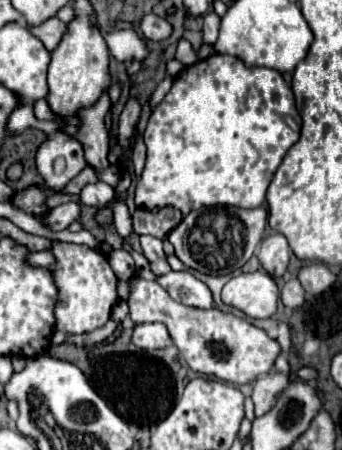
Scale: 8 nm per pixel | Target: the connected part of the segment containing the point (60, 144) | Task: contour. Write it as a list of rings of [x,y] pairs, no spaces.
[[[64,130],[48,136],[36,152],[36,168],[44,180],[42,186],[50,192],[62,192],[84,166],[84,146]]]

